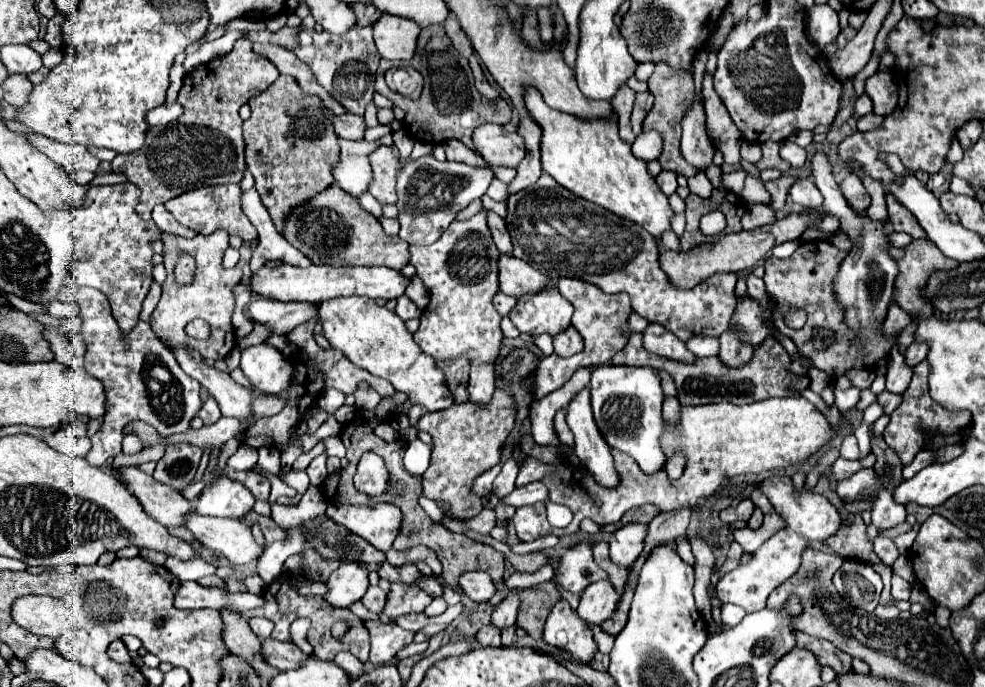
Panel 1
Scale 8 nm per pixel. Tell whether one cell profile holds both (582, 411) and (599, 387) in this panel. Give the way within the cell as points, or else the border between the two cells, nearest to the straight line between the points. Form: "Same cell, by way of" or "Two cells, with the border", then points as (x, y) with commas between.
Two cells, with the border (588, 387), (591, 393), (592, 411), (596, 425), (604, 436), (605, 442), (611, 448)

